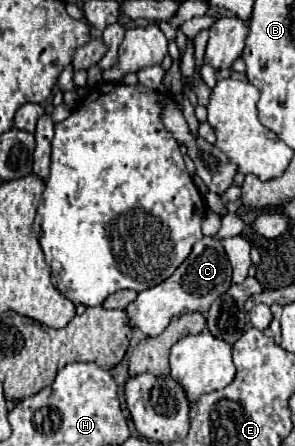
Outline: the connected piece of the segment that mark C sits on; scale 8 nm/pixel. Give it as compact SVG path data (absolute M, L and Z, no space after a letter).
M203 237L191 251L191 255L177 267L177 271L147 291L141 291L133 303L127 305L125 313L131 329L143 331L147 337L157 337L173 319L183 313L207 313L211 303L231 287L231 265L227 261L223 245L213 237Z

